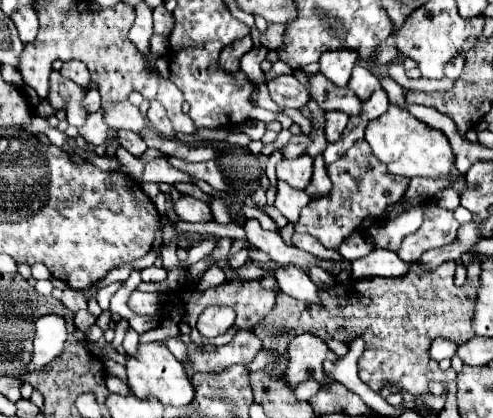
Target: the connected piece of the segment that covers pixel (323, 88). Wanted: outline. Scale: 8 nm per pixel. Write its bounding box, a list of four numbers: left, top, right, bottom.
[309,72,361,118]

